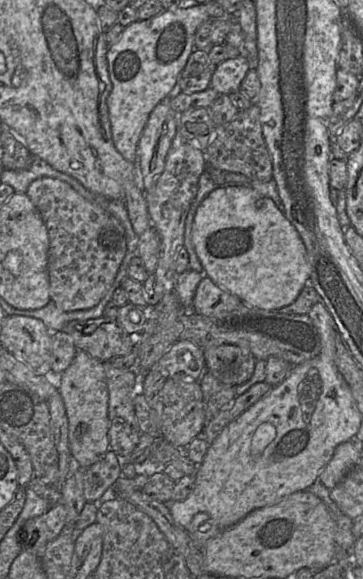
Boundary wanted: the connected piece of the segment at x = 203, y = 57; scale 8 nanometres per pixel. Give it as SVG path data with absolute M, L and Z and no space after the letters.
M195 49L177 81L178 89L186 94L201 92L209 88L216 66L211 62L208 51Z

